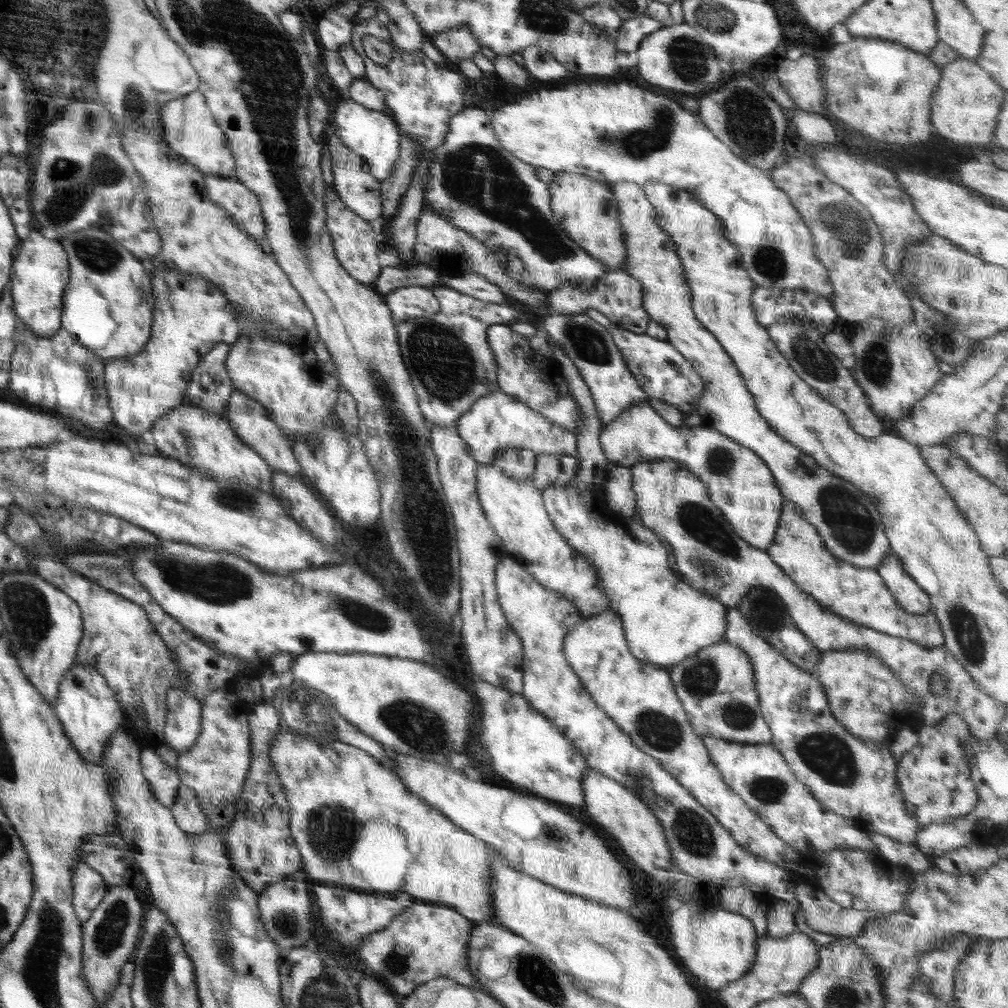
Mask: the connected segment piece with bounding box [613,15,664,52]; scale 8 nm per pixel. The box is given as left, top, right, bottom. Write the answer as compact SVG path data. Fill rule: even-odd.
M647 15L629 18L623 22L618 31L613 33L616 49L618 52L634 52L645 36L660 31L663 27L664 25Z

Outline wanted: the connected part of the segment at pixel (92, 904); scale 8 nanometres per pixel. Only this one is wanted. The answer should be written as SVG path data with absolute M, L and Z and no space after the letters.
M76 863L74 874L74 910L79 920L86 923L107 894L103 876L86 863Z

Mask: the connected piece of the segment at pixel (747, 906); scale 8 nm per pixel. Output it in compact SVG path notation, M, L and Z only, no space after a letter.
M723 887L721 889L720 907L751 920L757 938L760 940L767 936L766 910L758 902L755 902L754 894L747 887Z

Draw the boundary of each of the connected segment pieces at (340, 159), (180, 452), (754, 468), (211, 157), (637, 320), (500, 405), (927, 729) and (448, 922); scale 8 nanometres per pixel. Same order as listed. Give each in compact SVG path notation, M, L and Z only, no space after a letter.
M333 129L327 131L327 137L322 142L326 143L330 150L331 167L334 177L333 188L336 194L338 194L340 200L352 212L356 212L360 218L375 224L382 214L382 200L380 198L381 180L374 178L374 176L366 171L363 158L357 155L356 152L352 152L349 148L346 148Z
M182 402L162 415L147 437L164 458L178 460L206 475L236 479L263 492L273 491L272 469L236 435L225 413L213 413Z
M651 404L630 407L619 414L612 422L604 424L599 434L599 442L608 462L630 470L636 464L655 459L672 459L683 463L689 472L696 475L708 490L709 500L723 512L724 518L733 526L736 534L754 548L765 550L774 541L780 514L786 500L768 466L750 448L737 444L734 440L717 432L714 428L687 428L684 424L674 427L655 410Z
M199 91L164 104L160 108L160 119L164 127L162 135L168 141L168 147L184 157L188 163L206 175L235 176L236 163L232 151L228 149L228 139L216 123L208 105L205 104L204 96Z
M625 270L608 271L596 281L596 285L592 285L592 289L568 285L550 292L547 312L574 315L586 313L589 308L595 308L610 320L612 327L625 328L636 334L646 334L651 320L642 305L642 296L644 296L644 291L642 291L640 281L634 279Z
M500 390L476 400L472 408L460 416L456 422L456 430L469 447L472 459L483 465L491 465L502 452L506 452L510 447L527 449L535 452L536 455L575 456L577 454L575 434L554 424L527 404L516 401Z
M948 714L940 723L924 725L917 732L918 743L902 755L896 777L904 799L916 806L915 815L920 828L931 823L949 823L970 813L978 802L978 793L971 778L965 746L974 737L968 723L960 714Z
M434 902L410 904L409 908L406 908L403 914L396 916L396 919L392 920L392 923L388 924L387 928L369 935L362 942L362 945L358 949L355 949L352 955L354 960L357 960L357 964L360 964L363 971L378 976L399 997L404 997L406 994L416 991L416 988L422 987L422 984L438 978L451 979L454 983L484 992L485 988L483 988L483 985L468 969L467 949L474 926L474 921L455 912L450 906Z

